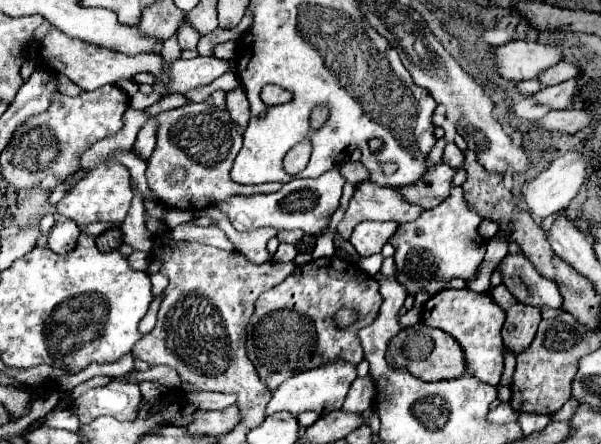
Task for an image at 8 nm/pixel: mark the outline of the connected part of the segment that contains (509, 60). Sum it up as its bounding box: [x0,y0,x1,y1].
[495,40,561,82]

